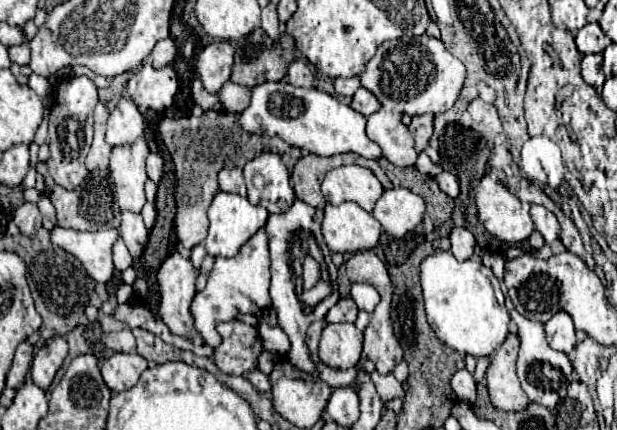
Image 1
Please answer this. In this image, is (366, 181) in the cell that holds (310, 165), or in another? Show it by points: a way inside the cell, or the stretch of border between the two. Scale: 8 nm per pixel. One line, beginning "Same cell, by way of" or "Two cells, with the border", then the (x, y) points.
Two cells, with the border (327, 203), (321, 191), (321, 185), (324, 176), (330, 170), (343, 166), (347, 164), (349, 161)

